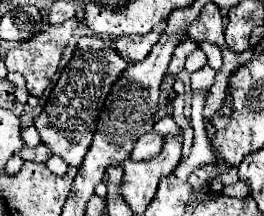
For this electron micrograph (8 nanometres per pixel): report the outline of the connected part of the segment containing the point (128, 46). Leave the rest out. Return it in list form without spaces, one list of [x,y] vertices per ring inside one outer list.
[[[166,21],[158,23],[146,35],[126,35],[126,37],[118,37],[114,41],[114,47],[118,49],[118,53],[122,57],[128,57],[132,61],[142,61],[152,51],[152,45],[160,39],[160,33],[164,33],[164,25],[166,25]]]

